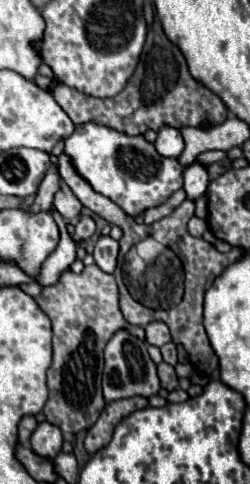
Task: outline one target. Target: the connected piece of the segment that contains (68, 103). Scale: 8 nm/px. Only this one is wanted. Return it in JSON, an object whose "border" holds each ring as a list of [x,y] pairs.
{"border":[[[154,22],[152,28],[148,30],[148,38],[136,72],[132,74],[126,88],[116,98],[104,98],[104,100],[94,98],[76,92],[74,88],[60,82],[54,84],[52,96],[74,124],[96,122],[96,124],[116,128],[124,134],[144,134],[148,128],[160,130],[164,124],[174,128],[182,128],[182,126],[200,128],[202,122],[222,124],[226,120],[226,108],[222,100],[204,84],[192,78],[182,52],[166,38],[158,22]]]}

